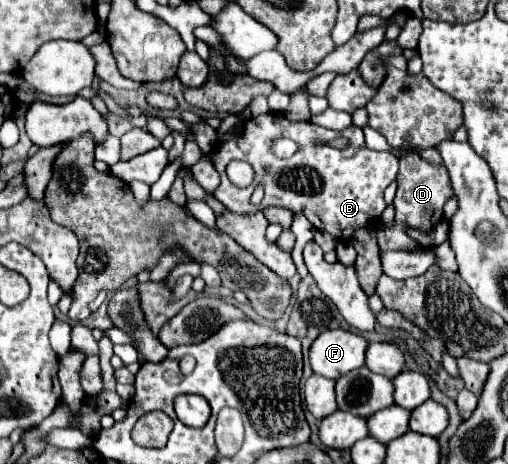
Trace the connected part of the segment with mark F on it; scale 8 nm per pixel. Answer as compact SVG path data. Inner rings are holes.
M331 329L331 333L321 333L311 345L311 367L323 377L339 379L365 365L367 347L369 343L359 333Z

